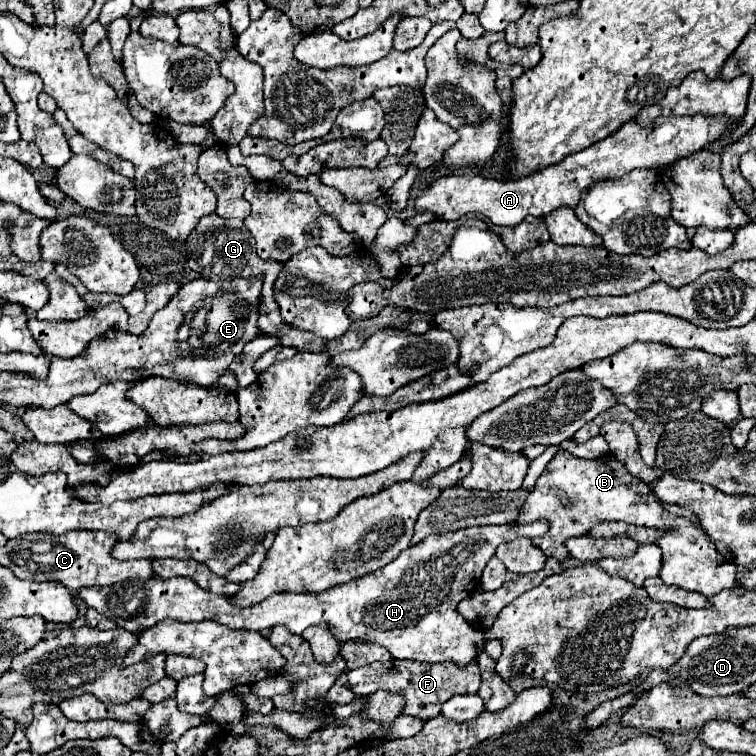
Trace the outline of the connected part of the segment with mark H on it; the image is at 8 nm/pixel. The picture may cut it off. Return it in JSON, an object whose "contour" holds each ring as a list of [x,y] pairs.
{"contour":[[[538,520],[532,524],[502,524],[502,526],[472,526],[456,532],[448,532],[442,536],[428,536],[424,542],[410,546],[408,550],[402,550],[400,556],[396,556],[392,562],[382,566],[376,572],[370,572],[366,576],[354,578],[350,582],[344,582],[340,586],[332,586],[324,592],[278,592],[268,596],[266,600],[252,604],[252,606],[238,606],[230,600],[230,596],[222,594],[212,594],[210,590],[200,588],[190,576],[176,576],[170,580],[162,580],[158,576],[150,580],[124,580],[112,586],[92,586],[92,588],[82,588],[78,592],[78,598],[86,602],[88,608],[94,608],[108,620],[114,620],[120,628],[128,632],[140,632],[146,630],[154,624],[158,624],[164,618],[180,620],[180,622],[196,622],[196,620],[214,620],[218,624],[224,624],[228,628],[240,628],[240,630],[254,630],[254,632],[264,632],[272,630],[274,626],[286,626],[292,634],[302,634],[306,628],[316,626],[316,624],[328,624],[328,630],[332,630],[332,636],[344,644],[348,640],[364,640],[370,644],[384,646],[390,650],[394,658],[408,658],[416,662],[454,662],[456,666],[464,668],[470,662],[476,660],[480,654],[480,646],[484,642],[484,634],[478,632],[476,628],[468,626],[464,618],[456,612],[456,604],[466,598],[468,594],[474,594],[482,570],[486,562],[494,556],[496,548],[502,542],[510,542],[516,538],[536,538],[544,536],[548,530],[548,520]]]}

